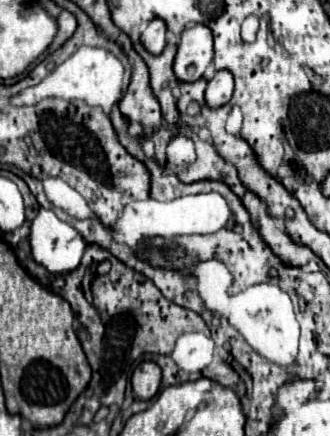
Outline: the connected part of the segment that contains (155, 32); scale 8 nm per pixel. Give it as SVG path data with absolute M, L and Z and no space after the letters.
M154 18L146 30L142 32L142 44L150 54L162 54L166 46L166 22L160 18Z

